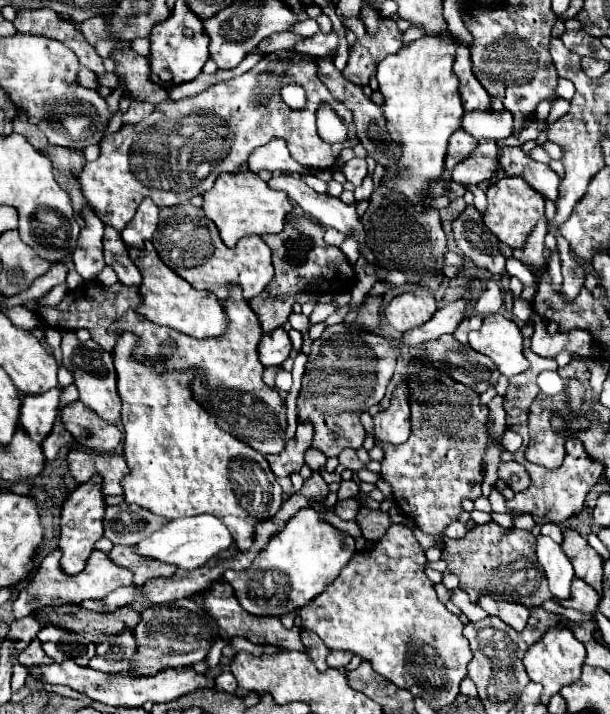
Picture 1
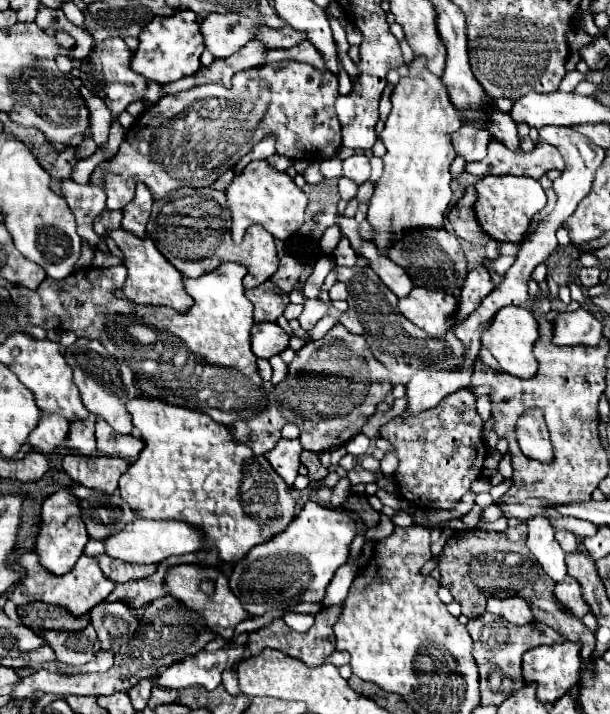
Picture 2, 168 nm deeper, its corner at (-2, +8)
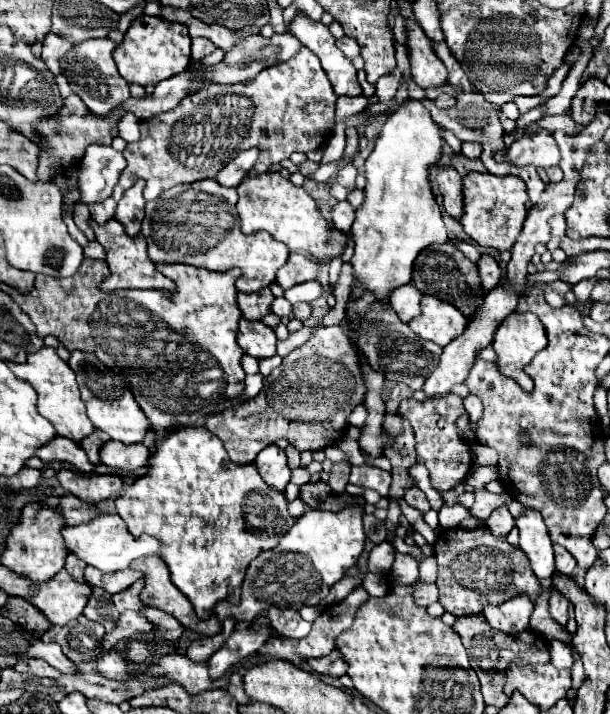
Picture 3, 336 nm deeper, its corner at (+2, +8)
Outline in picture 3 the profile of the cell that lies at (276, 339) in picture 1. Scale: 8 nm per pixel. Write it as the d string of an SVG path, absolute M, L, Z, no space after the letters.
M240 320L238 326L238 338L236 342L240 344L240 348L254 356L254 358L268 358L276 354L276 334L272 332L270 326L262 324L262 322L250 322L250 320Z

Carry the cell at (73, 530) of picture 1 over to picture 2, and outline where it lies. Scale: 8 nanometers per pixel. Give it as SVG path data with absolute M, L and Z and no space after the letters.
M62 488L56 494L48 496L42 504L42 528L36 540L36 552L40 556L40 564L48 568L52 574L66 574L76 564L78 556L84 552L84 546L88 542L86 524L82 520L82 506L80 500L70 492L70 488Z

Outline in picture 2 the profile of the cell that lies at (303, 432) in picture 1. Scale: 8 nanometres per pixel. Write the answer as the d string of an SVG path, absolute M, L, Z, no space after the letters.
M280 440L280 448L278 444L266 452L266 460L272 464L272 468L284 478L284 482L288 486L294 484L296 476L298 476L298 468L300 468L300 454L302 454L302 444L300 440Z

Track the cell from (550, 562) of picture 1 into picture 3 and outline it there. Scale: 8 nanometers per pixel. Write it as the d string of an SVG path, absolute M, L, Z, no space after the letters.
M526 508L518 518L516 526L520 530L520 548L528 556L532 572L538 578L550 578L556 572L552 540L548 528L534 508Z

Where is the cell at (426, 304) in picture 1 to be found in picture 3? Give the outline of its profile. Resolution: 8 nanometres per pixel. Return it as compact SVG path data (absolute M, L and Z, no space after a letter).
M424 296L422 314L408 326L412 328L412 332L416 332L418 338L430 340L444 348L464 332L466 324L468 318L464 318L452 304L446 304L434 296Z

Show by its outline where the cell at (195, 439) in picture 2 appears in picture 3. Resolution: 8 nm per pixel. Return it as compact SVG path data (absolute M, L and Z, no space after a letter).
M184 428L162 434L158 450L150 456L150 472L144 478L136 480L116 500L116 512L126 522L128 532L134 538L150 534L160 540L160 558L170 570L172 584L184 596L188 596L200 620L208 620L212 608L222 600L228 600L232 604L240 602L240 588L250 560L260 556L264 550L276 548L280 538L294 524L288 514L288 502L284 494L268 488L268 484L264 484L262 476L256 472L254 464L232 464L220 438L212 436L212 432L208 432L206 428Z

